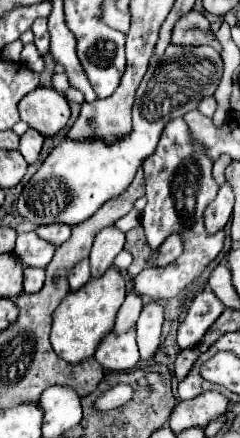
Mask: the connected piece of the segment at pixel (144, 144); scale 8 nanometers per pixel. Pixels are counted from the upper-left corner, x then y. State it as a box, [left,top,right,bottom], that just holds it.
[18,45,222,225]

